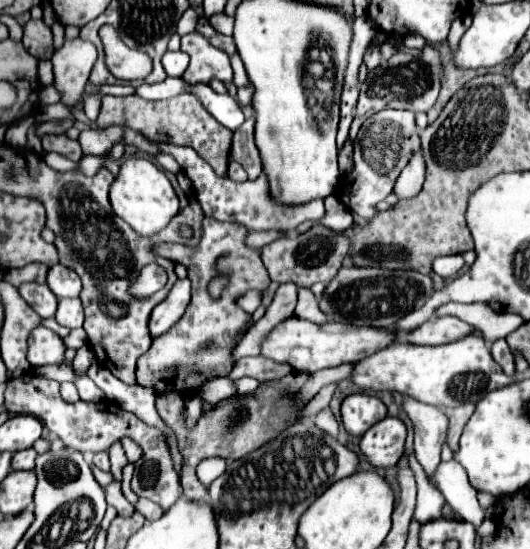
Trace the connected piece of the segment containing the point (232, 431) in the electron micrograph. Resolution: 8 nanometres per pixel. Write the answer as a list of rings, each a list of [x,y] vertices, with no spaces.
[[[296,372],[280,382],[264,386],[260,394],[248,394],[248,396],[236,394],[228,400],[222,400],[220,404],[216,404],[216,408],[212,412],[202,414],[200,422],[192,430],[188,430],[184,426],[184,416],[182,416],[184,400],[182,400],[182,396],[176,392],[158,394],[156,396],[156,410],[158,410],[160,418],[176,432],[178,448],[184,458],[184,464],[182,464],[184,496],[188,500],[204,500],[206,498],[206,488],[196,478],[196,466],[200,460],[210,458],[210,456],[242,458],[242,456],[254,452],[256,448],[260,448],[262,444],[266,444],[268,440],[272,440],[298,414],[298,410],[292,408],[292,400],[306,380],[308,380],[308,374]]]

